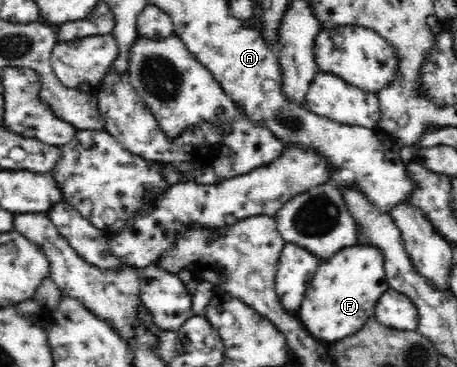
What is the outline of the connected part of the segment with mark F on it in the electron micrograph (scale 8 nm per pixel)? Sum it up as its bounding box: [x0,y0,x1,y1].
[295,245,389,342]

